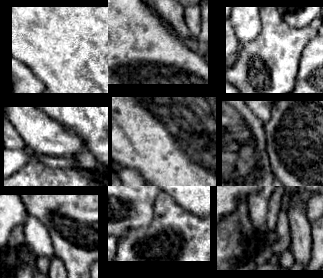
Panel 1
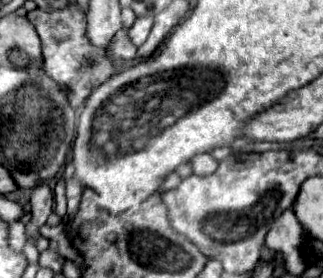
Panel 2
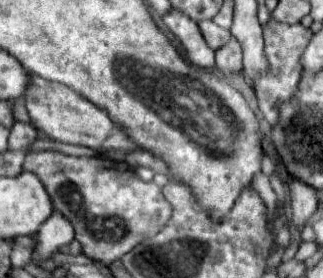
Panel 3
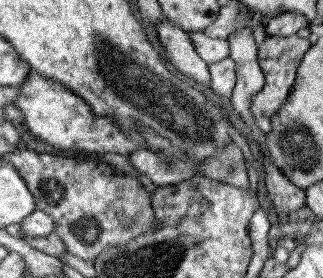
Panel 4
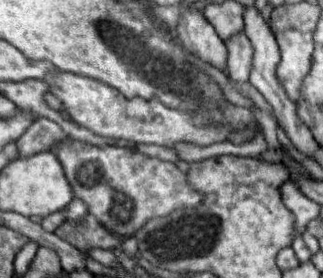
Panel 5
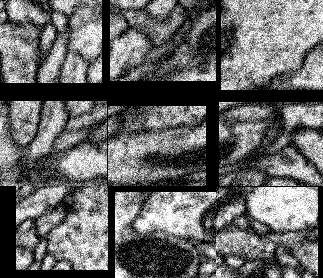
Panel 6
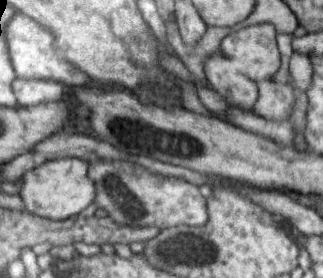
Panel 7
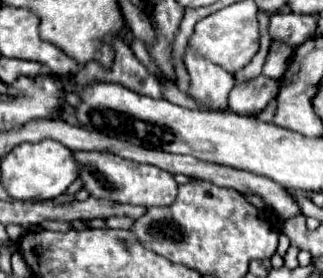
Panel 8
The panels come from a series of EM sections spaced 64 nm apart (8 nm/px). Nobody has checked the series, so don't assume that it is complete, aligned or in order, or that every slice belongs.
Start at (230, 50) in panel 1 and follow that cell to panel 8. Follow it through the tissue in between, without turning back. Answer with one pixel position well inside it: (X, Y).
(253, 98)

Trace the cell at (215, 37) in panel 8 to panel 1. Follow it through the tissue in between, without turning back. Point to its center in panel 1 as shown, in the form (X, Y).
(193, 17)

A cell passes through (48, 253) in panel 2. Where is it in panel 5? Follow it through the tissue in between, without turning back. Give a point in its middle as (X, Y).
(318, 227)

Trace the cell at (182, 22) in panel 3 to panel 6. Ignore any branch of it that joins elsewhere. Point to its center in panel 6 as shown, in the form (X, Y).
(127, 53)

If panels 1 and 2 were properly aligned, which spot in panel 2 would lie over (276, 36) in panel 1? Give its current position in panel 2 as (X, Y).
(68, 23)

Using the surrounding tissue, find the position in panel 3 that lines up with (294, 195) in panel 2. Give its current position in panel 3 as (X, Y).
(47, 195)

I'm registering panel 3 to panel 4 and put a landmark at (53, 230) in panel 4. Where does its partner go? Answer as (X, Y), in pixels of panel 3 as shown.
(77, 233)

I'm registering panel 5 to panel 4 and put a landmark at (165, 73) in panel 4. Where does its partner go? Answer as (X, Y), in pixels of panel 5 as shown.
(181, 51)

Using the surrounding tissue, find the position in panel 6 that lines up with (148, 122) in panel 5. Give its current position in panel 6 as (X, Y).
(172, 151)

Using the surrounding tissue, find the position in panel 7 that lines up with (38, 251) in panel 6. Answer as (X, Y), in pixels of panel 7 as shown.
(306, 269)

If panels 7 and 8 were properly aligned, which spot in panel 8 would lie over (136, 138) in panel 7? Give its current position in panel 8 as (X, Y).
(110, 127)

